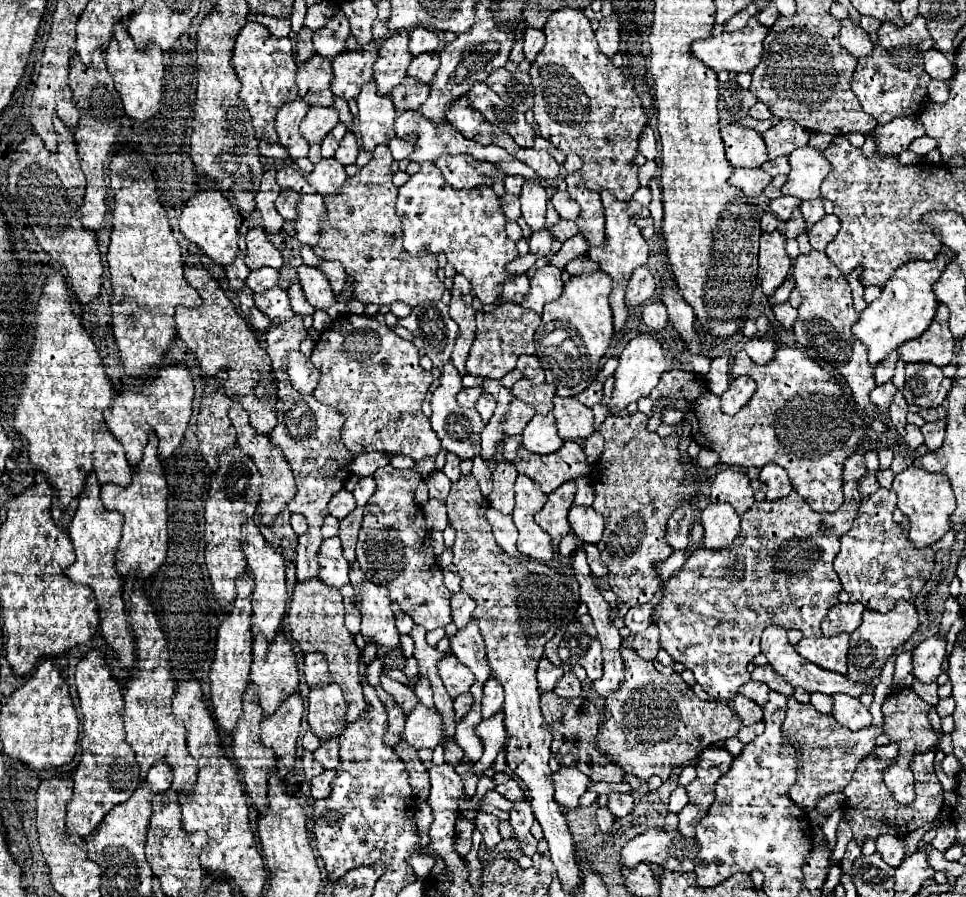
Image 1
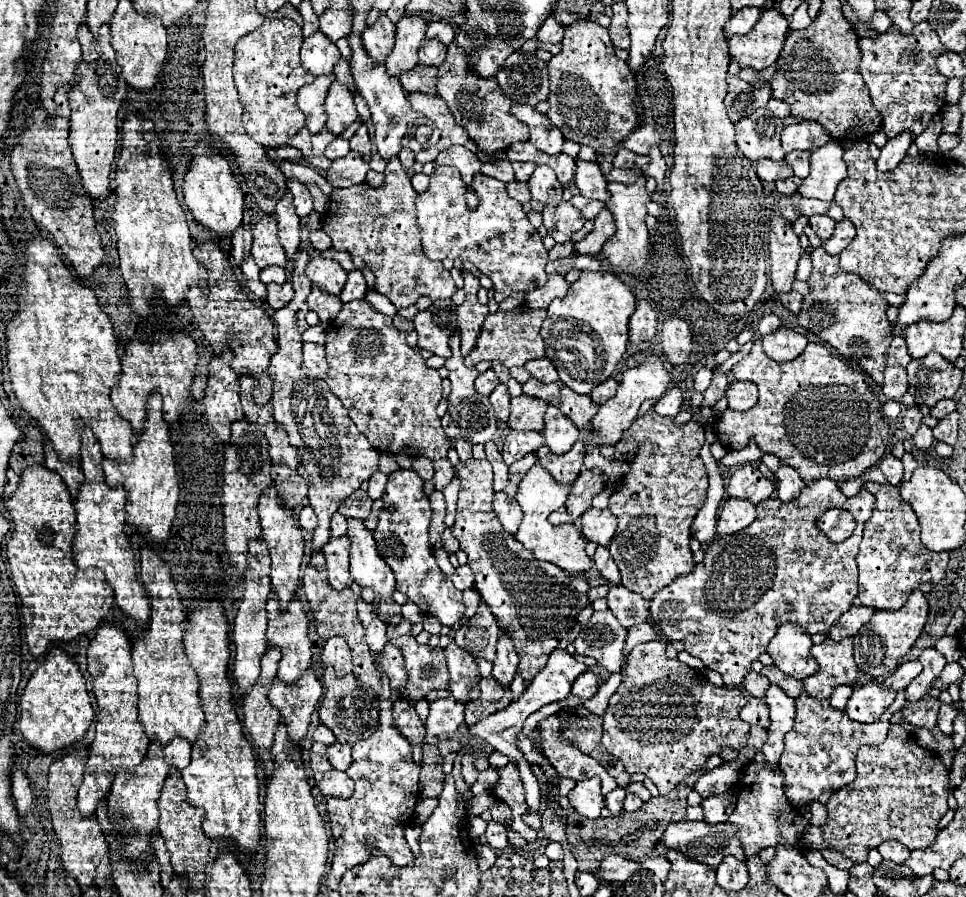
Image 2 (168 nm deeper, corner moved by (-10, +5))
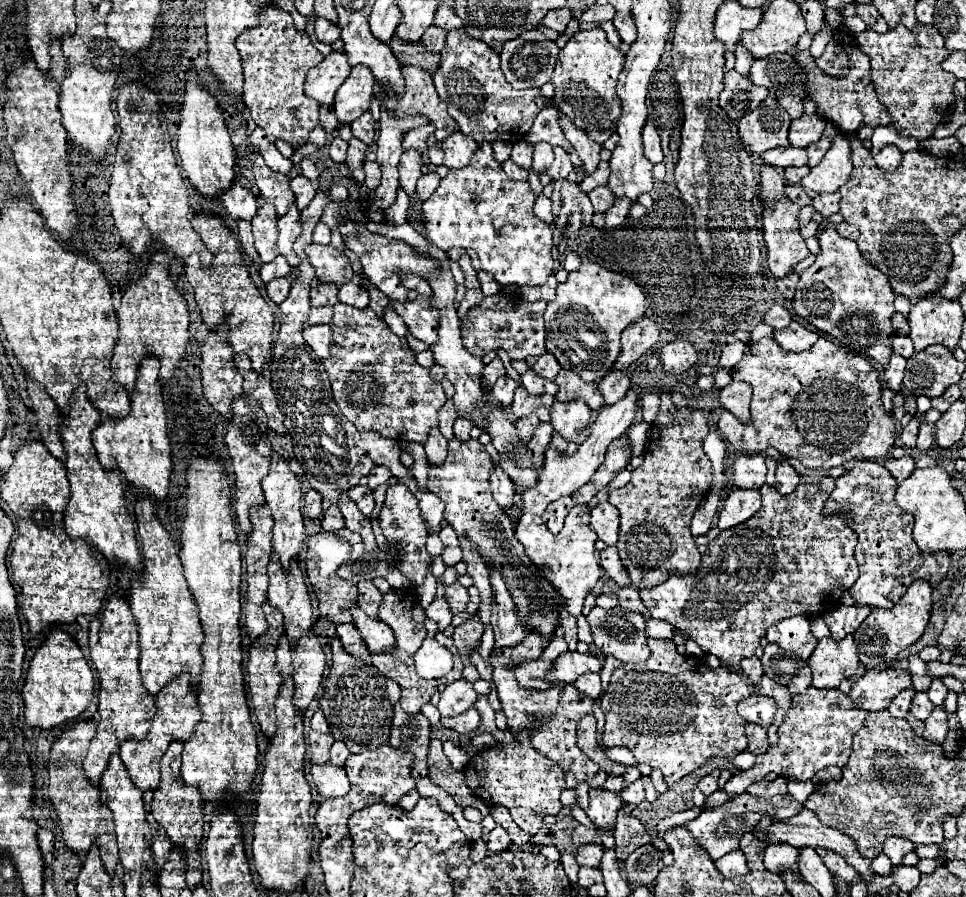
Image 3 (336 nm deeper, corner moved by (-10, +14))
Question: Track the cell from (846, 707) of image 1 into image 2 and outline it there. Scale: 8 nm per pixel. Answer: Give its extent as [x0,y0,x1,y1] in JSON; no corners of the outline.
[846,683,896,723]

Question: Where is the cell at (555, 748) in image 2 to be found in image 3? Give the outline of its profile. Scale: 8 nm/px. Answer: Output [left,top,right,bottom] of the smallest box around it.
[490,632,606,788]

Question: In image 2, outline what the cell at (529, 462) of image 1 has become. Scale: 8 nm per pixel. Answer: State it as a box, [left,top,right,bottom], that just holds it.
[536,441,584,485]

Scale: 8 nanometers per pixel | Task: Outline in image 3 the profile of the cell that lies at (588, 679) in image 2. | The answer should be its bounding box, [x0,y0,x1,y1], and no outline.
[574,674,602,698]

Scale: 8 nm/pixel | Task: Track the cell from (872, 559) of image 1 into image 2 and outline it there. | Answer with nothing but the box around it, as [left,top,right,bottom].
[856,482,948,609]

